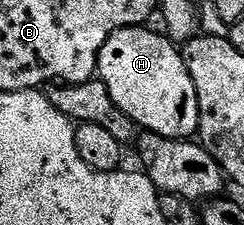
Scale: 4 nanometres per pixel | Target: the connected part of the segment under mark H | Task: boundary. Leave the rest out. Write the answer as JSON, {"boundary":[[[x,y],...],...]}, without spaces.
{"boundary":[[[149,26],[121,27],[100,49],[98,58],[97,78],[112,93],[112,101],[142,131],[151,131],[160,137],[173,139],[190,139],[198,134],[198,98],[196,85],[192,85],[192,77],[188,73],[186,59],[173,39],[161,30],[149,31]]]}

